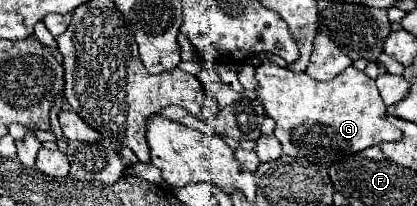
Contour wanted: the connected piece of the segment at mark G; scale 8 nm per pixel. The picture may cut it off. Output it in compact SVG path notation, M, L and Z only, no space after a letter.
M265 60L257 66L255 78L259 82L257 96L267 116L275 120L275 138L281 142L283 154L287 156L305 158L329 168L333 162L377 146L379 142L401 140L401 130L387 122L387 106L381 102L375 80L353 66L329 82L319 82L305 72L295 72Z

